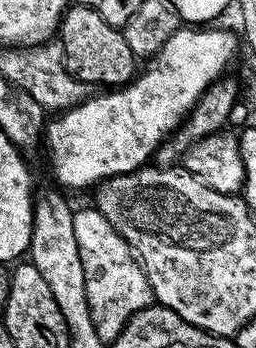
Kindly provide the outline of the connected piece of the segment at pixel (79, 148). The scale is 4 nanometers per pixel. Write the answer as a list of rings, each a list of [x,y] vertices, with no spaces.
[[[182,27],[163,45],[154,57],[148,58],[149,65],[140,70],[128,85],[110,88],[64,110],[48,122],[47,145],[53,160],[53,173],[61,185],[69,189],[89,189],[101,184],[108,177],[118,177],[142,168],[160,148],[170,134],[180,129],[182,122],[202,95],[218,80],[226,76],[229,64],[237,53],[237,37],[217,27]]]

